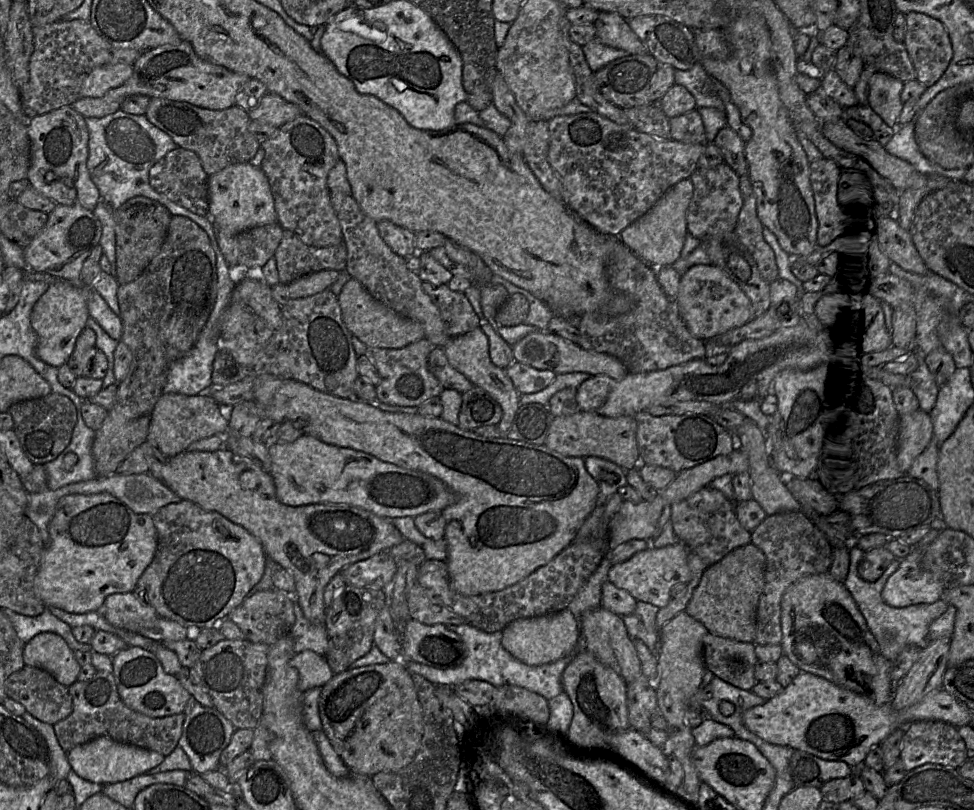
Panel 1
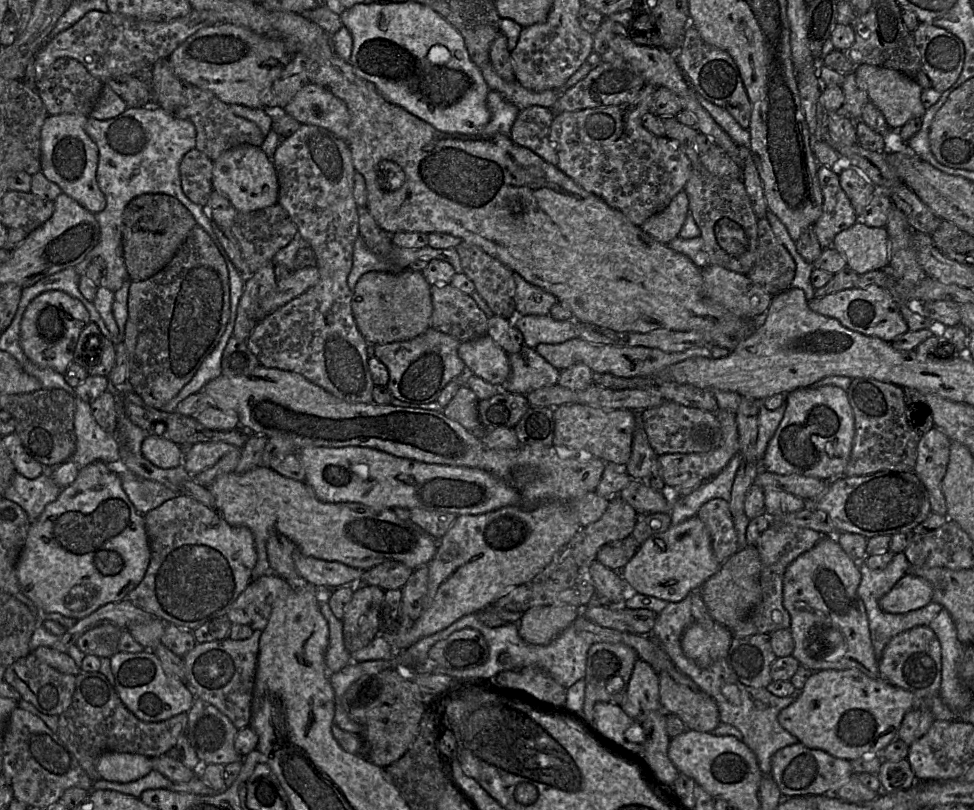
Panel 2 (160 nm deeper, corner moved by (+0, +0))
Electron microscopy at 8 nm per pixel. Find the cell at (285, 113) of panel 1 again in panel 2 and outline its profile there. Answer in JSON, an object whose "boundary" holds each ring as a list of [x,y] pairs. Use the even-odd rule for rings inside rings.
{"boundary":[[[309,82],[282,111],[301,124],[325,128],[344,141],[348,137],[350,113],[346,104],[319,85]]]}

